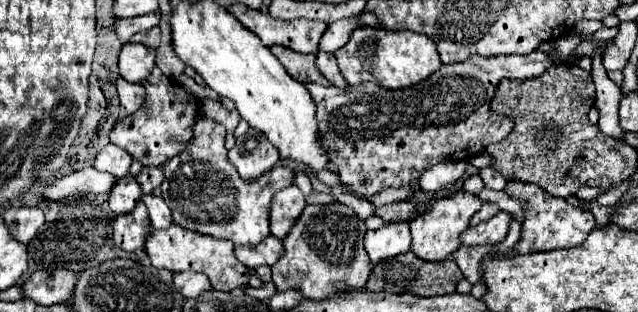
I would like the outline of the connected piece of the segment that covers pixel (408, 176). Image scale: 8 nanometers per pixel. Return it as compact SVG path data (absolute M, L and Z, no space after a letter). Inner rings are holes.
M535 50L527 56L471 56L459 64L443 64L435 74L427 80L399 90L387 90L377 86L375 82L365 82L347 88L335 86L319 86L319 84L305 84L313 102L317 106L317 124L319 124L319 144L327 148L327 156L339 166L341 180L357 188L361 196L371 196L381 192L389 186L407 186L413 184L415 192L421 190L419 176L425 168L435 166L439 162L451 160L471 160L479 156L489 144L495 144L507 138L513 130L513 120L507 116L499 116L491 112L491 100L497 92L497 84L503 78L509 80L527 80L537 78L549 66L553 66L553 58L547 52Z

